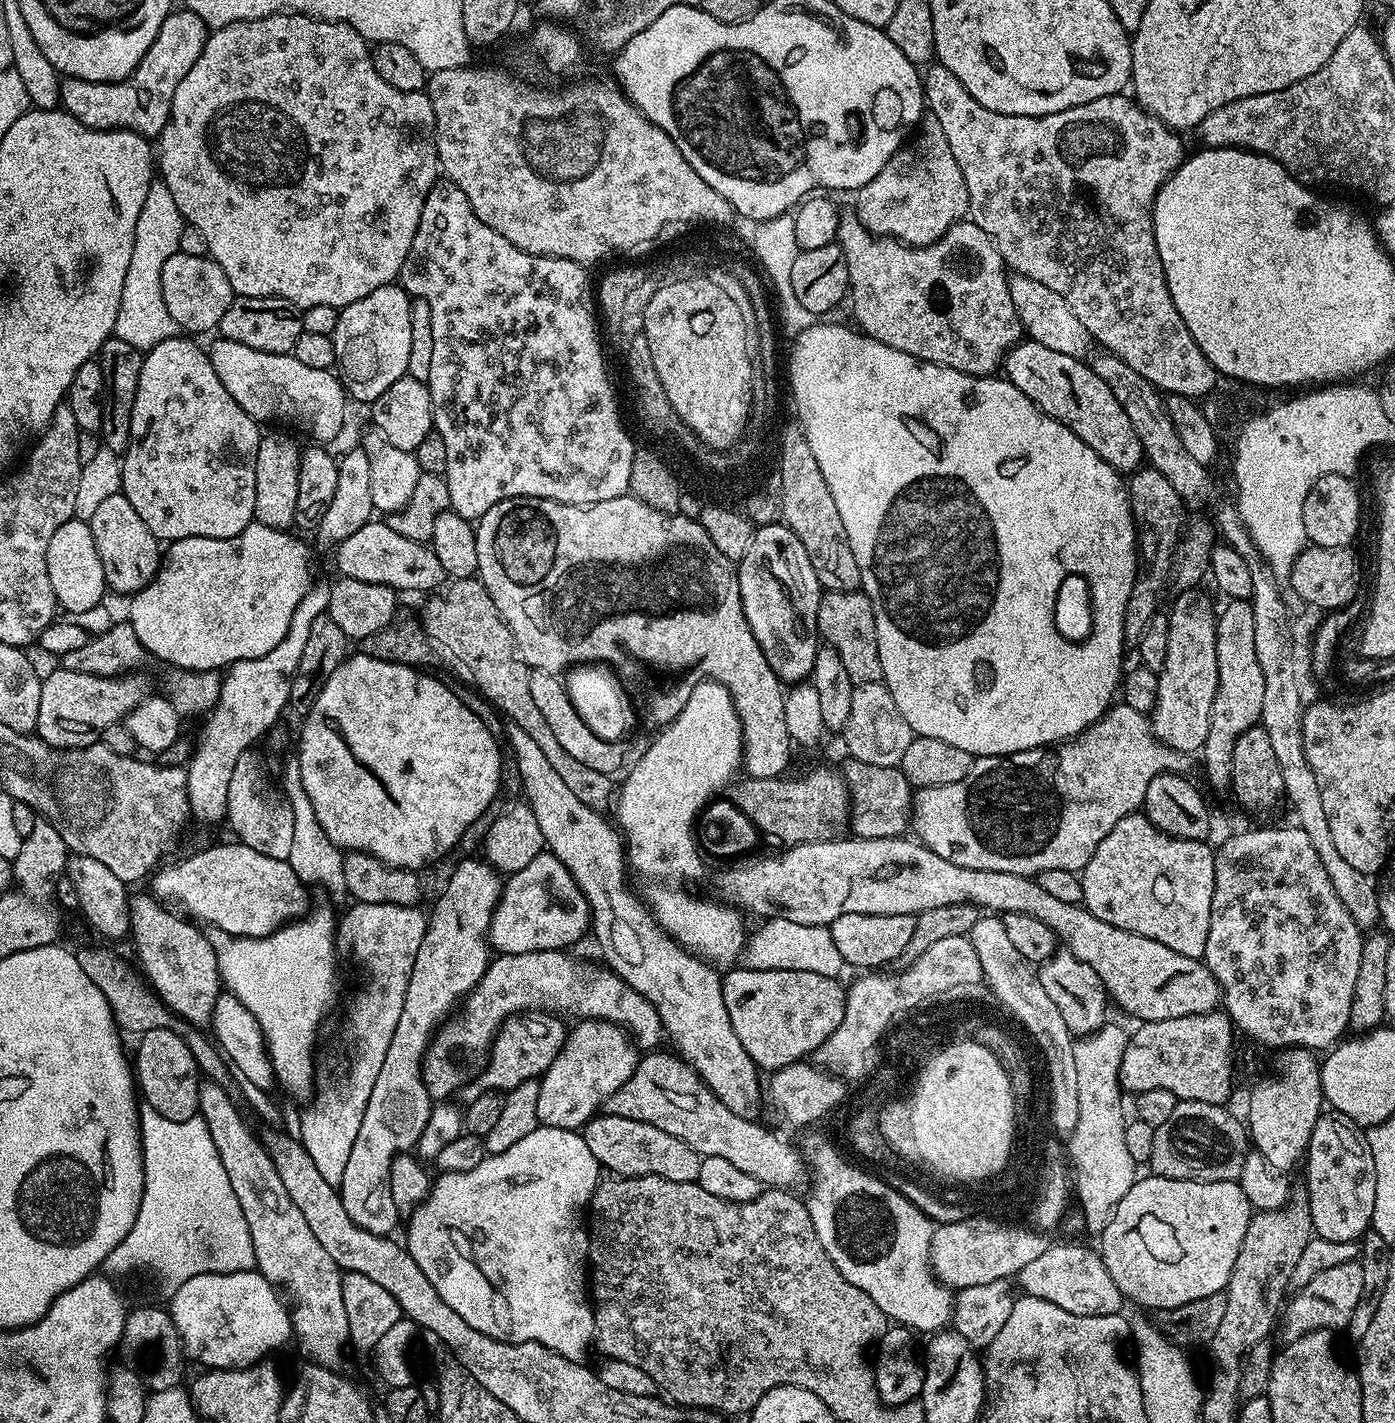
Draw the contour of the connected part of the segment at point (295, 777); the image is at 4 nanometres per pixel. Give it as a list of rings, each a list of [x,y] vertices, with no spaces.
[[[292,758],[284,764],[284,792],[286,805],[294,812],[294,839],[287,860],[288,864],[294,870],[294,874],[298,874],[298,878],[305,886],[317,884],[318,887],[328,891],[333,905],[340,903],[343,905],[349,899],[344,873],[345,853],[337,848],[334,842],[330,842],[330,838],[326,838],[326,830],[322,830],[322,822],[318,822],[318,814],[314,814],[314,806],[310,806],[306,786],[302,786],[299,759]]]

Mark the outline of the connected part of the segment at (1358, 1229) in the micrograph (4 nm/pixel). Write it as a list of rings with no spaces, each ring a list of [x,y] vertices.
[[[1325,1111],[1314,1126],[1314,1130],[1310,1134],[1310,1142],[1308,1143],[1308,1151],[1306,1153],[1306,1165],[1308,1164],[1308,1193],[1306,1199],[1310,1206],[1310,1214],[1312,1215],[1313,1233],[1322,1238],[1330,1238],[1330,1242],[1350,1242],[1351,1240],[1359,1241],[1364,1233],[1372,1227],[1372,1215],[1374,1214],[1374,1154],[1370,1154],[1370,1146],[1368,1145],[1368,1134],[1360,1125],[1355,1124],[1350,1118],[1346,1118],[1346,1114]]]

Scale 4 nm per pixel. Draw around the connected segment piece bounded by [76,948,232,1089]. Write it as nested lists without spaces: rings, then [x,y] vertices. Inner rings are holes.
[[[84,948],[76,952],[78,964],[85,971],[90,982],[98,988],[106,998],[111,1007],[112,1014],[116,1019],[117,1027],[133,1036],[139,1036],[146,1030],[168,1029],[173,1030],[178,1038],[191,1048],[194,1054],[196,1064],[199,1066],[201,1073],[211,1082],[229,1089],[231,1087],[231,1071],[223,1053],[217,1048],[217,1045],[208,1037],[201,1027],[186,1022],[175,1013],[162,1006],[159,997],[147,986],[147,983],[141,978],[137,969],[133,968],[118,954],[112,950],[104,948]]]

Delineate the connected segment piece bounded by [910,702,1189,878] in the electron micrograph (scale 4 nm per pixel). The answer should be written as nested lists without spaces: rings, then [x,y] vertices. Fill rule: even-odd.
[[[1116,702],[1100,719],[1092,723],[1091,728],[1087,728],[1079,736],[1073,736],[1071,740],[1065,740],[1047,748],[1031,748],[1029,752],[1015,752],[1009,756],[982,756],[973,759],[970,774],[966,774],[964,782],[919,789],[912,797],[910,820],[914,828],[916,824],[917,834],[915,835],[919,843],[934,850],[938,858],[946,858],[946,862],[954,862],[954,866],[966,866],[970,870],[998,870],[1006,874],[1022,874],[1033,878],[1042,870],[1070,870],[1079,873],[1090,862],[1094,850],[1098,850],[1100,840],[1106,838],[1106,834],[1110,834],[1110,830],[1114,830],[1114,826],[1118,826],[1122,818],[1133,815],[1143,805],[1146,786],[1150,786],[1152,779],[1159,772],[1187,773],[1188,760],[1189,757],[1185,753],[1175,752],[1174,749],[1166,747],[1157,740],[1156,735],[1152,733],[1149,717],[1145,713],[1134,710],[1122,702]]]

